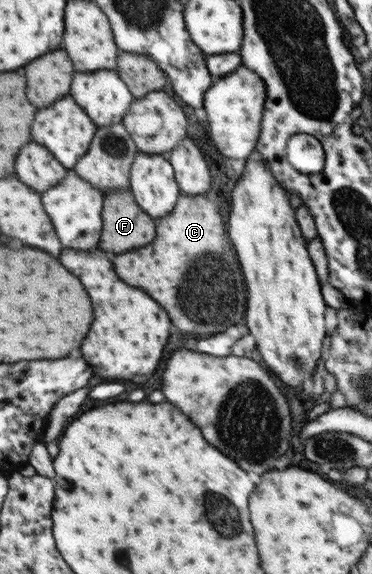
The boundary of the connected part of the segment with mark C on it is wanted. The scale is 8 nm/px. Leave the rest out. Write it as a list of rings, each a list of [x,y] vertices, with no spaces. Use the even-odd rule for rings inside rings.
[[[182,194],[178,209],[174,209],[170,217],[158,217],[155,220],[157,236],[150,245],[114,257],[114,265],[118,265],[118,275],[122,281],[146,291],[162,309],[166,309],[166,313],[170,313],[170,317],[174,317],[174,327],[184,333],[222,333],[226,327],[242,321],[247,285],[244,285],[236,253],[228,241],[218,205],[208,201],[204,194]]]

